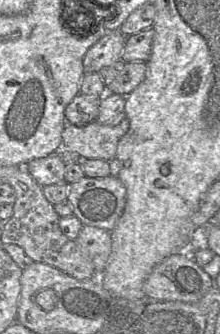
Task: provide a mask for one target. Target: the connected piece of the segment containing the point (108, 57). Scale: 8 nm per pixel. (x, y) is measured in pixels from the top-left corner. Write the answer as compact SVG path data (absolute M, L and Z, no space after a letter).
M119 29L107 31L105 35L93 44L83 58L84 73L99 72L103 67L118 66L127 36Z

